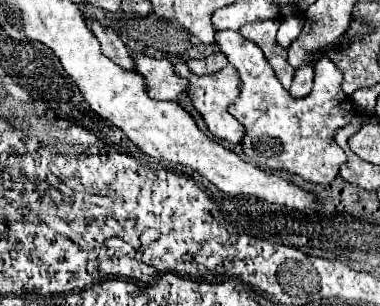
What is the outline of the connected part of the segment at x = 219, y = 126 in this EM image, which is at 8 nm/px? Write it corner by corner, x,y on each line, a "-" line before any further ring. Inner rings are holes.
182,61
182,63
176,63
174,67
176,67
174,71
176,71
180,77
186,77
186,79
190,81
188,97
192,99
194,107
202,113
202,117
204,117
204,121
206,121
210,133
212,133
214,137
222,139
222,141
232,143
232,145
242,145
242,137
246,135
246,129
244,129
244,125
242,125
236,117
232,117
232,115
228,113
228,105
234,103
234,99
240,95
240,75
238,75
238,71
236,71
232,65
226,65
224,69
220,69
220,71
214,73
214,75
202,75
202,77
200,77
200,75
192,73
184,61

